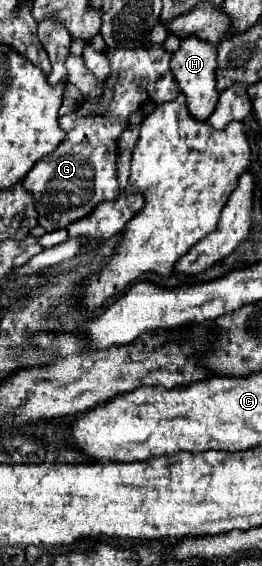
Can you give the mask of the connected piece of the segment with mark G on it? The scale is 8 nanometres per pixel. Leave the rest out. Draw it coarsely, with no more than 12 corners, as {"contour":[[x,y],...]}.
{"contour":[[163,44],[107,48],[99,98],[29,170],[47,232],[117,198],[117,138],[179,94]]}

